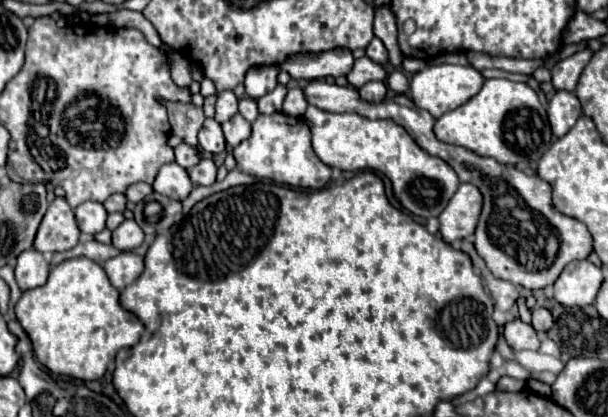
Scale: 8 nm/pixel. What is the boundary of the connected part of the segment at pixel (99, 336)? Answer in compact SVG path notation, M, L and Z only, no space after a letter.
M88 258L64 260L54 266L44 286L26 290L22 294L16 304L16 318L30 336L38 362L58 376L72 376L78 380L100 380L108 364L114 360L116 352L138 344L144 332L142 322L132 312L120 306L118 290L110 284L104 268Z

